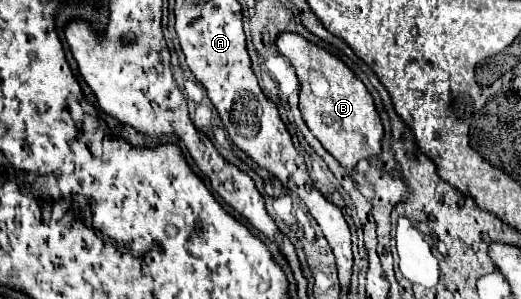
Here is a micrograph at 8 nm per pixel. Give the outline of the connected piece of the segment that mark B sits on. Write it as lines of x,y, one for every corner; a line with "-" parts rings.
282,32
276,38
276,48
296,70
300,82
302,118
310,132
324,144
324,148
348,170
352,170
360,160
378,156
384,128
376,114
370,92
354,76
354,72
340,58
308,42
296,32

